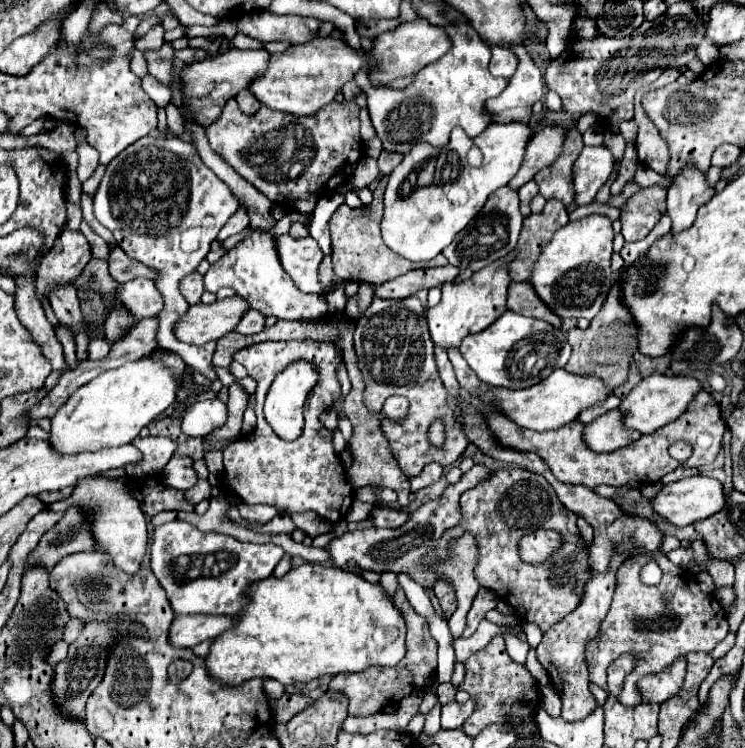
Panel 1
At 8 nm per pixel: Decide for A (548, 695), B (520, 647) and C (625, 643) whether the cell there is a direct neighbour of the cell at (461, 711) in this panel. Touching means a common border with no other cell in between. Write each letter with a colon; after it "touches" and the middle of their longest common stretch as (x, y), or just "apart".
A: apart
B: apart
C: apart

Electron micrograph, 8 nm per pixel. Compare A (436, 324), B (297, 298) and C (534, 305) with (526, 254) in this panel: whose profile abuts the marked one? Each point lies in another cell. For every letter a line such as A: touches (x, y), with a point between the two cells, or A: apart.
A: touches (509, 264)
B: apart
C: touches (520, 281)

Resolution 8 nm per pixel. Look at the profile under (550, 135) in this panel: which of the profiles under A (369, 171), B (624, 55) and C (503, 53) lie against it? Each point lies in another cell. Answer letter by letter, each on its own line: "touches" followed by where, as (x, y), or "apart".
A: apart
B: touches (557, 125)
C: apart

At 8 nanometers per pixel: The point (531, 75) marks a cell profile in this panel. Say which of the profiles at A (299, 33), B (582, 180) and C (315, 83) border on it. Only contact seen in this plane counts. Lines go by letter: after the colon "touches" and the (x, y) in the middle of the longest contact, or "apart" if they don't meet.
A: apart
B: apart
C: apart

